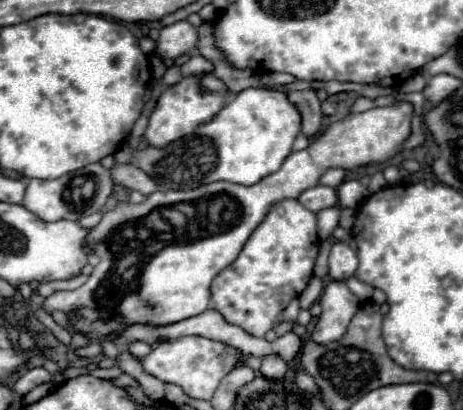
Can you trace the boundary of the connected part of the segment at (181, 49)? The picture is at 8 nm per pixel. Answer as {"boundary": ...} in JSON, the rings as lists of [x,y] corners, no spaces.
{"boundary":[[[178,21],[172,23],[174,27],[162,27],[160,37],[158,37],[158,53],[162,59],[178,59],[192,51],[198,43],[198,33],[196,27],[190,25],[188,21]]]}

